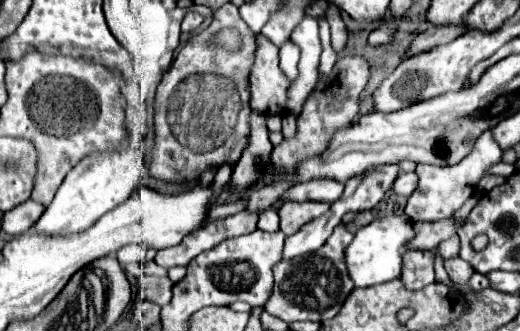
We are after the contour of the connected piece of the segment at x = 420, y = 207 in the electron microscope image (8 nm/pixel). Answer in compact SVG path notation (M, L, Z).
M484 132L476 144L474 150L462 160L462 164L454 164L454 166L430 166L430 164L418 164L416 166L416 174L418 174L418 188L412 192L412 196L408 198L408 204L404 208L404 214L410 220L442 220L442 218L450 218L474 192L474 188L478 186L480 178L484 176L486 168L490 164L500 162L502 152L500 148L496 148L496 142L492 140L490 132Z

